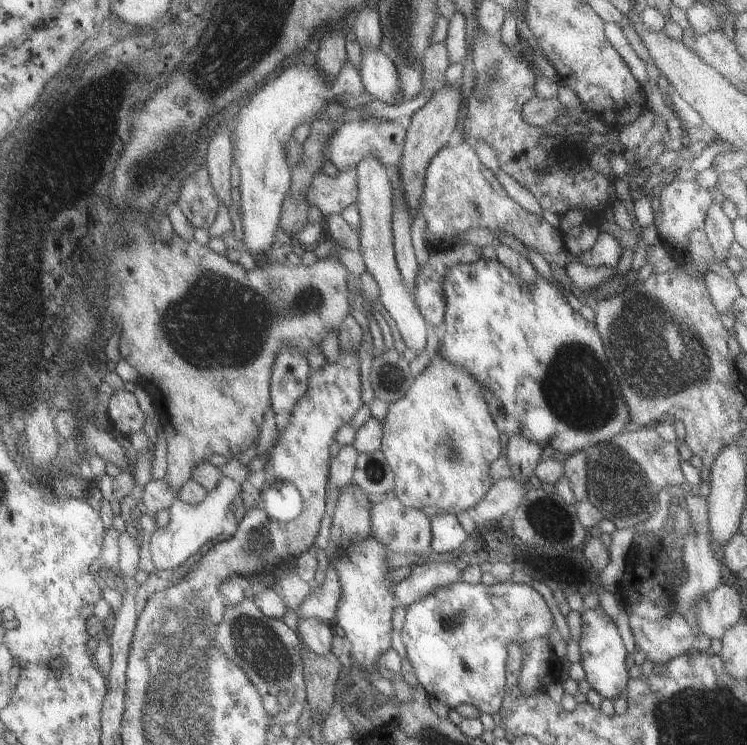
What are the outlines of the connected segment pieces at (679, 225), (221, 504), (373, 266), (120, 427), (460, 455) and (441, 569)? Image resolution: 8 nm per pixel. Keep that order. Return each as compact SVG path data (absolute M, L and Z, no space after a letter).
M695 179L688 181L673 180L669 184L662 185L658 194L661 211L654 213L653 224L661 242L669 250L671 256L676 247L686 248L688 234L695 229L701 229L709 204L713 203L711 192L699 186Z
M221 477L217 486L210 490L197 504L187 504L177 498L171 501L168 510L172 513L167 524L157 527L149 538L149 558L155 569L180 570L185 569L185 561L197 552L212 538L221 534L221 525L226 520L225 514L231 502L237 502L240 494L240 483L229 477Z
M373 157L362 158L355 166L356 199L355 206L358 212L358 252L361 255L365 271L367 271L378 286L379 302L393 320L395 328L407 349L417 356L425 346L425 331L427 324L419 314L413 302L413 296L403 288L400 272L394 257L392 241L391 217L394 194L392 184L386 175L384 166Z
M114 390L108 400L107 418L115 433L128 438L130 434L143 431L144 414L137 399L125 390Z
M437 352L430 364L415 376L405 394L388 404L380 423L382 437L379 449L394 476L392 491L403 505L416 509L435 506L455 515L475 506L493 484L489 474L490 464L502 452L499 431L484 401L479 382L463 367L444 361Z
M431 559L427 564L413 565L410 568L409 576L393 583L390 588L394 607L409 606L434 588L457 581L461 571L452 562L440 563Z

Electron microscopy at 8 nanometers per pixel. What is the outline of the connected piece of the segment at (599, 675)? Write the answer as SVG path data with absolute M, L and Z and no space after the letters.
M583 608L580 613L581 626L578 638L579 664L582 666L584 678L591 689L600 697L612 700L626 687L629 677L625 668L625 656L627 652L613 619L604 612L596 609Z

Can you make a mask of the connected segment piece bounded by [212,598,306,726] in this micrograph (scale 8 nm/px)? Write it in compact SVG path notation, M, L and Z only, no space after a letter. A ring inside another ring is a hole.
M247 598L237 606L227 604L222 619L214 626L212 645L243 670L261 697L263 708L272 716L272 724L297 724L306 706L306 682L302 673L302 645L295 632L281 619L267 618ZM289 691L292 705L286 711L276 708L276 694Z

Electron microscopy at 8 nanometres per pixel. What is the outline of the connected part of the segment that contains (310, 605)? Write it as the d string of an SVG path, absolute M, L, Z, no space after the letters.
M330 575L321 584L312 587L297 612L305 619L317 619L329 623L335 620L340 594L339 581Z

